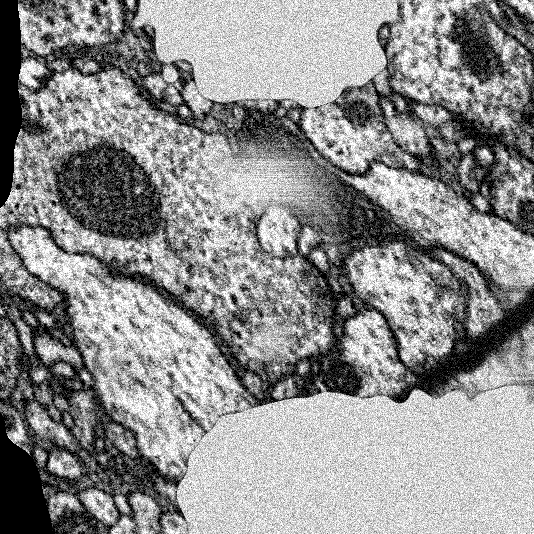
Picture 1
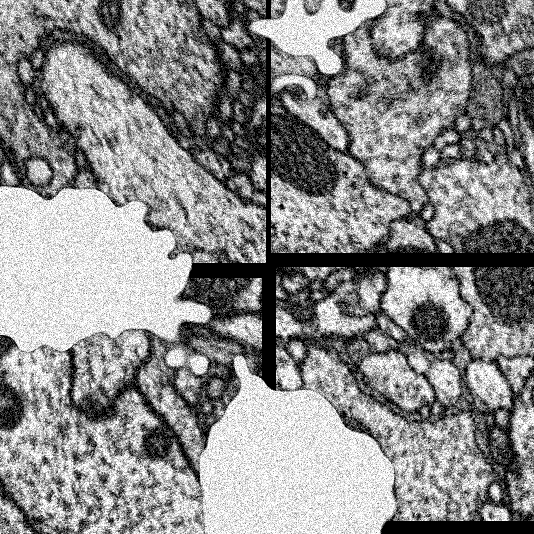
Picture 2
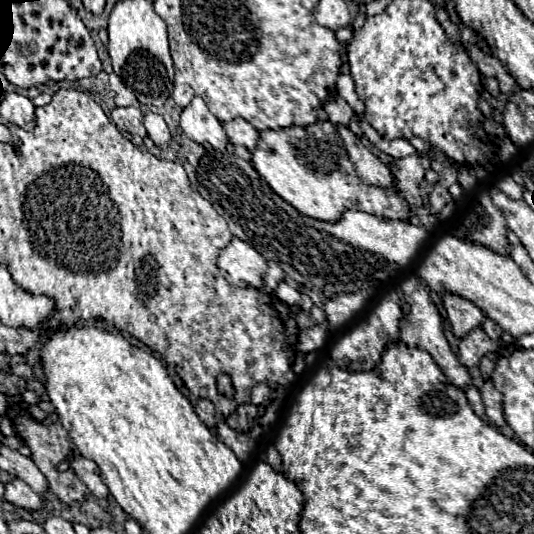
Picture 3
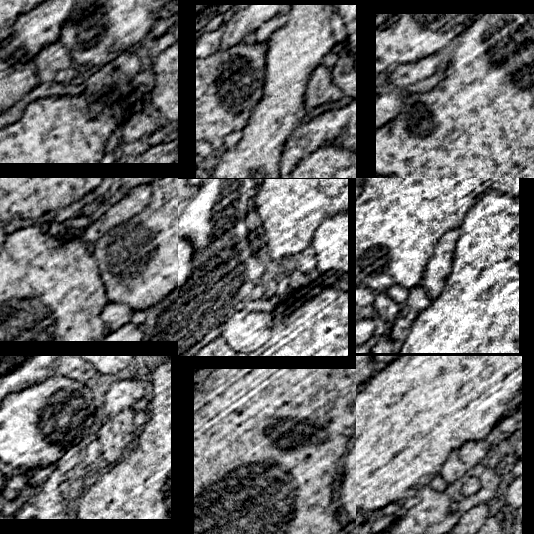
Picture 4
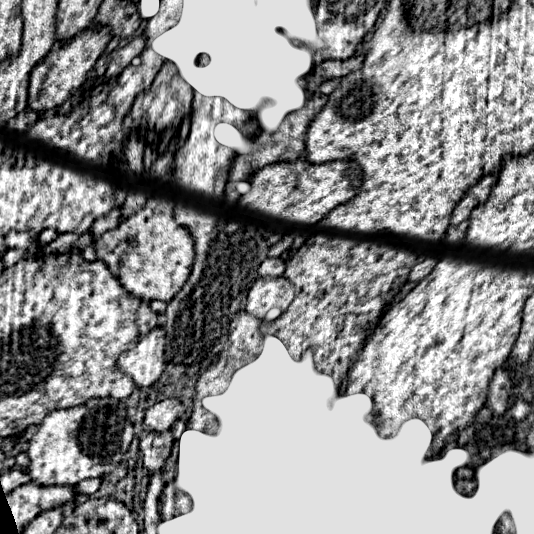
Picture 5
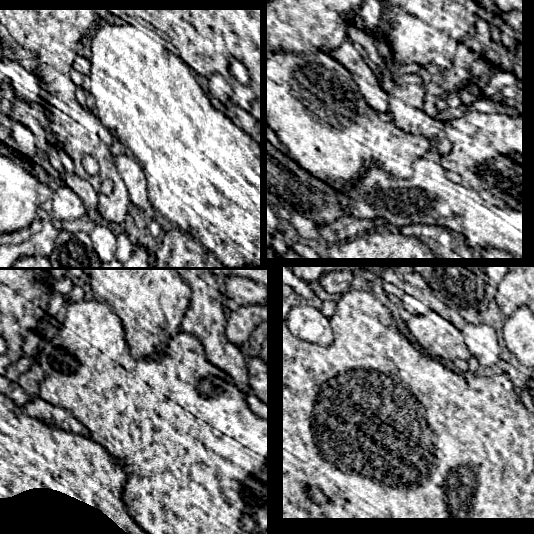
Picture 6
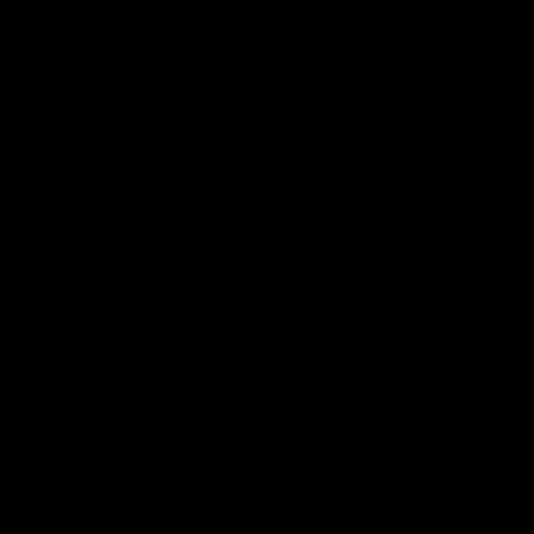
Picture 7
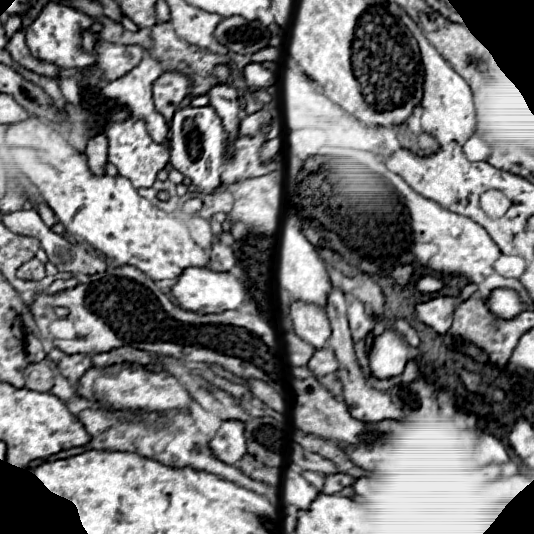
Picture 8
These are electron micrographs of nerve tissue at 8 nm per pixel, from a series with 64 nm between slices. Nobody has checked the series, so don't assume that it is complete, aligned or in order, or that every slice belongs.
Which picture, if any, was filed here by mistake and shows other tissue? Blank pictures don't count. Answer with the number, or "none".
8

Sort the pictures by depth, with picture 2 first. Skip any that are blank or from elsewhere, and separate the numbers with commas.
2, 6, 4, 3, 1, 5

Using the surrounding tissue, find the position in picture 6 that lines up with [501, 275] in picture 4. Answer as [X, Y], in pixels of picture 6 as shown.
[47, 476]

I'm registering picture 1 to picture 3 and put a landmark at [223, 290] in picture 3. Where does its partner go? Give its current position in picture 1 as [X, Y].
[264, 262]

